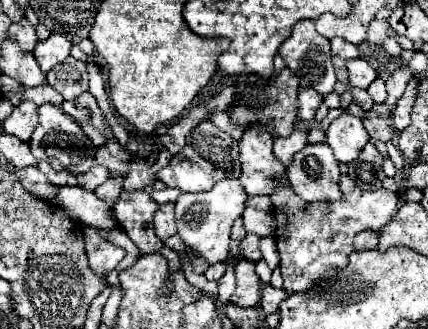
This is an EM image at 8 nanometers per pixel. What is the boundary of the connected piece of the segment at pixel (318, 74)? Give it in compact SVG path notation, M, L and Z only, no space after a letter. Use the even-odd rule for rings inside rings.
M299 21L293 27L291 37L279 47L279 55L285 61L285 65L295 71L295 75L299 77L301 87L313 87L317 93L327 95L333 91L333 85L337 81L333 65L331 65L331 51L329 51L329 39L321 37L315 31L313 21Z

